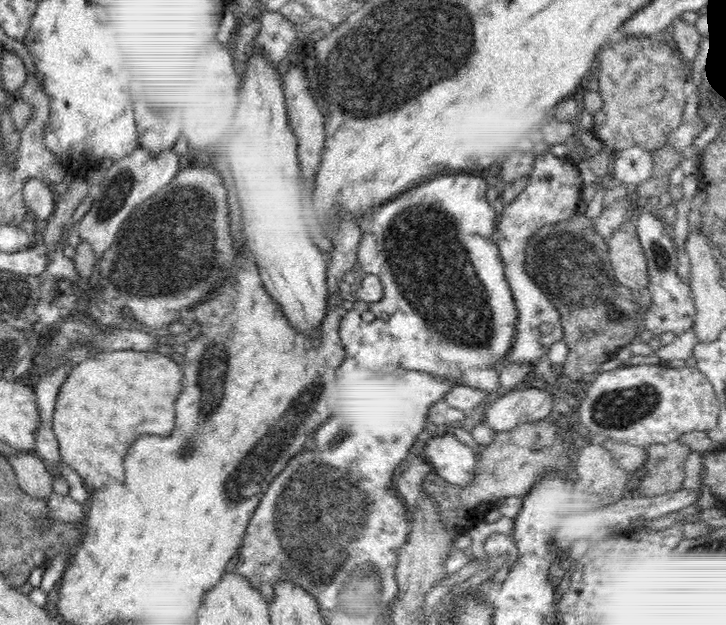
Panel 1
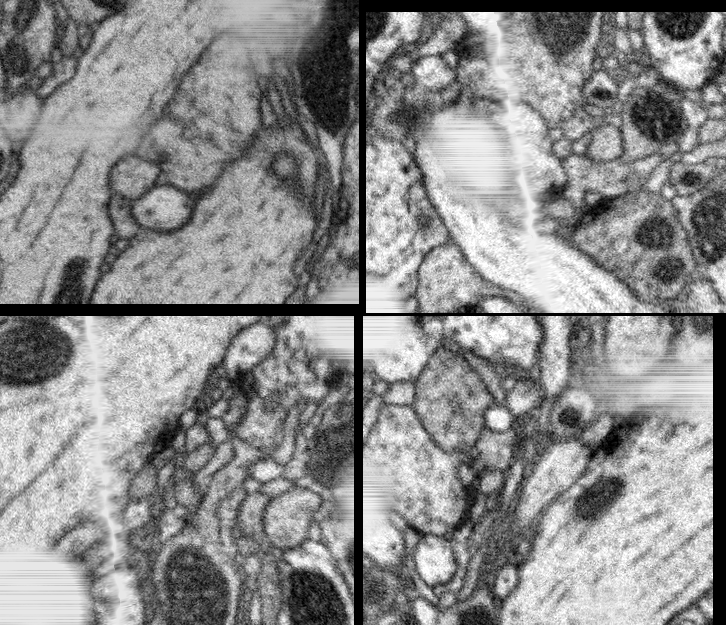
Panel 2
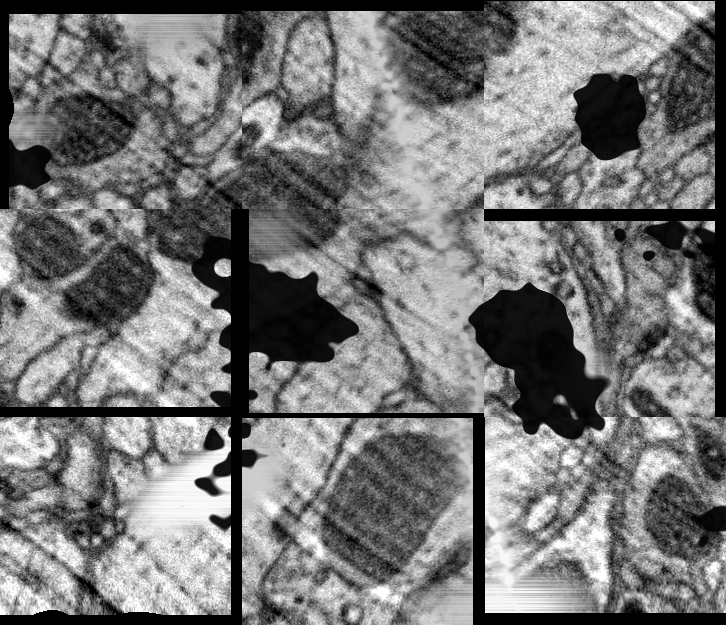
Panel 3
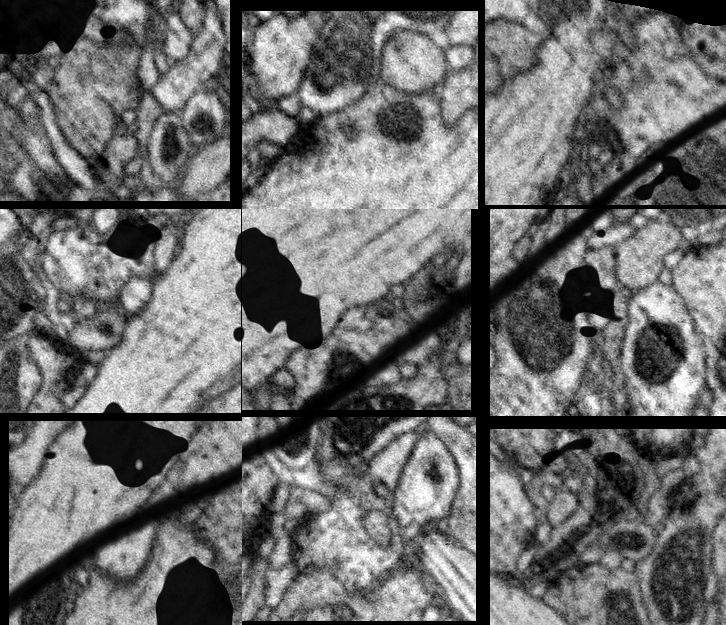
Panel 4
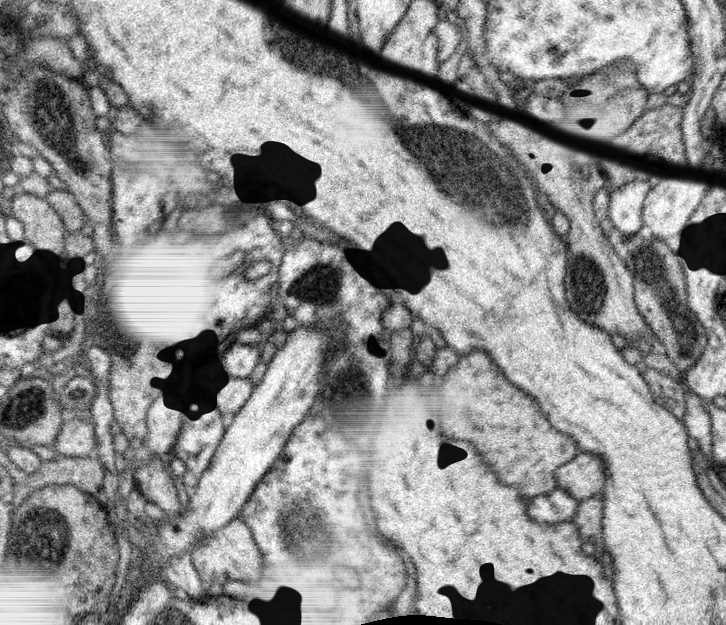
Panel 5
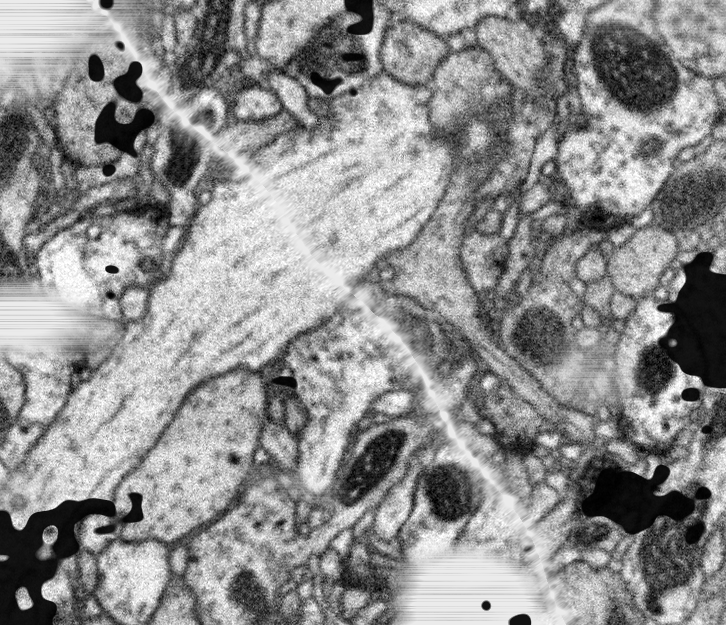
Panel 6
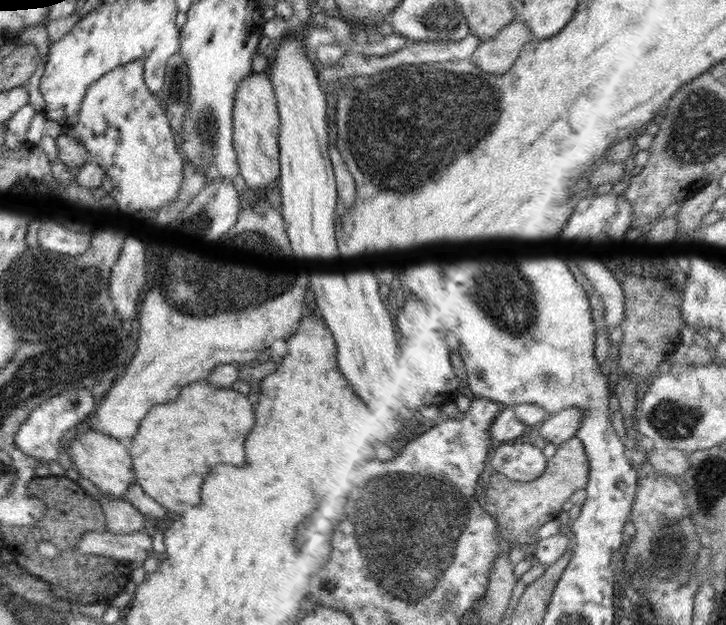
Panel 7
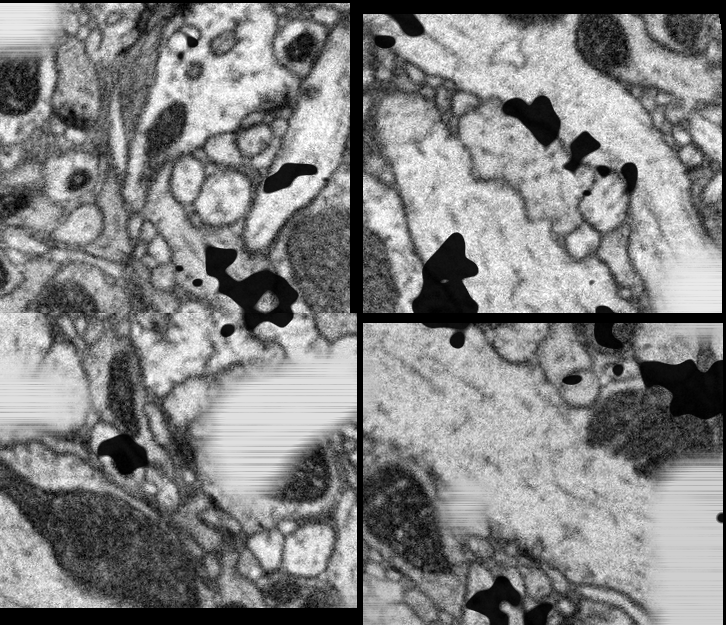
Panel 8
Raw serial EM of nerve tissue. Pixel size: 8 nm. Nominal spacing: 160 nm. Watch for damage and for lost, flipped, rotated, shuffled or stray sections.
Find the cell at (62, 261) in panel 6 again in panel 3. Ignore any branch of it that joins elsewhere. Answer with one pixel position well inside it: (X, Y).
(116, 208)

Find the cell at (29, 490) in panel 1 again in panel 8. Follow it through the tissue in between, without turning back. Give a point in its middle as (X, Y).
(613, 249)

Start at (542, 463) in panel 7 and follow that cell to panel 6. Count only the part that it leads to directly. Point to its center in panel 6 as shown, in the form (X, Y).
(446, 496)

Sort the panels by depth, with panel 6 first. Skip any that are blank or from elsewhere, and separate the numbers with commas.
6, 4, 2, 5, 8, 3, 7, 1

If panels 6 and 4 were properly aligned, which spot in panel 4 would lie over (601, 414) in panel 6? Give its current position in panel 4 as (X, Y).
(601, 404)

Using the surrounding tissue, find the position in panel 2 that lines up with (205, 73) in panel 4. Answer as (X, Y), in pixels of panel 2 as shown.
(571, 367)

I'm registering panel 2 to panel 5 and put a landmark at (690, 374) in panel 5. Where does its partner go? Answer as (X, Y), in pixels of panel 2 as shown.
(20, 71)

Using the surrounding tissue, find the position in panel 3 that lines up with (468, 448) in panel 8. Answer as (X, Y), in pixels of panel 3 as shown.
(627, 26)

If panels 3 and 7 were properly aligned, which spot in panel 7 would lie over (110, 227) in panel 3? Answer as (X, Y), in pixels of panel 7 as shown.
(99, 271)

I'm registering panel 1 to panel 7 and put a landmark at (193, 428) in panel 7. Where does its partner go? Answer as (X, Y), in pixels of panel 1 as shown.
(121, 395)

